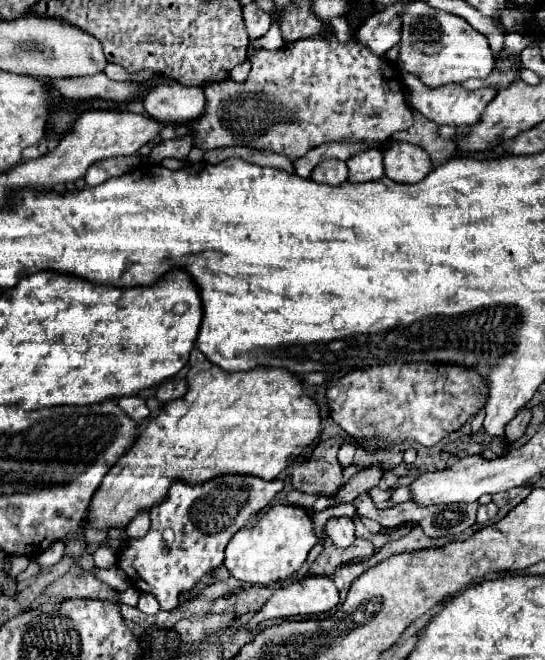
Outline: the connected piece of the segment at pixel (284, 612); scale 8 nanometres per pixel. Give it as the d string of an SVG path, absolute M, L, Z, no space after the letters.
M309 576L277 590L267 604L253 614L253 618L247 622L247 630L253 630L265 620L321 614L337 606L337 602L339 592L329 576Z

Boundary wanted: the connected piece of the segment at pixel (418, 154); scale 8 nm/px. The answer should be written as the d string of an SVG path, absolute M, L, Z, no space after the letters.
M395 142L389 148L385 148L385 164L387 164L387 176L395 182L419 182L423 180L431 170L431 156L427 150L415 144L407 142Z

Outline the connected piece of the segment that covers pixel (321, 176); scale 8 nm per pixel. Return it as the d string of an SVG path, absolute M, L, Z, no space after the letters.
M325 160L323 164L319 164L315 168L311 178L315 182L323 182L323 184L329 184L329 186L339 186L339 184L347 182L349 168L343 160Z

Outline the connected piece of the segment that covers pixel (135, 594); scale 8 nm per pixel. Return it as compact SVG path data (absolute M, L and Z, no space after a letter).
M131 586L125 591L116 591L116 594L117 596L121 597L121 602L123 602L124 604L136 606L141 592L139 592L137 588L133 588L133 586Z

